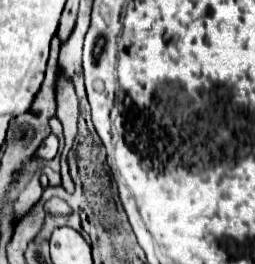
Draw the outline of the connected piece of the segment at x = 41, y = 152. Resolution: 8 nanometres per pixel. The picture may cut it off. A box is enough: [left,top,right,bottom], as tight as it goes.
[34,134,58,160]

